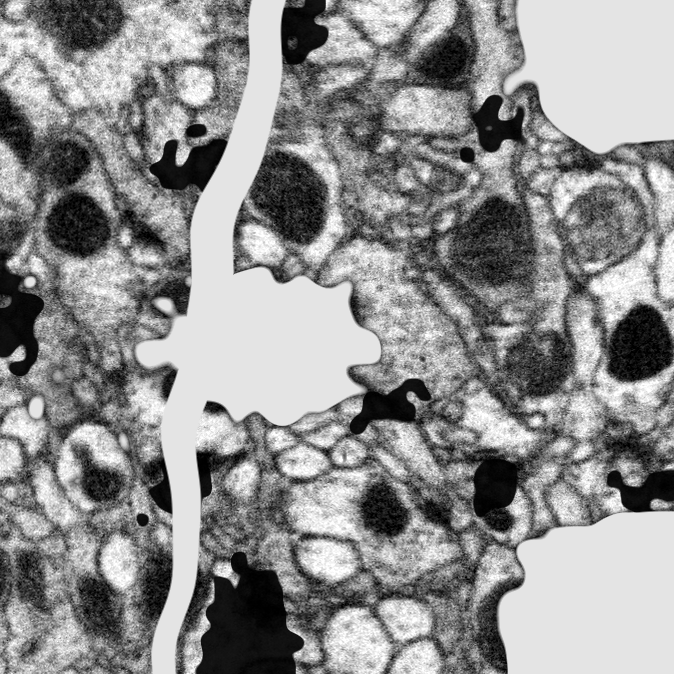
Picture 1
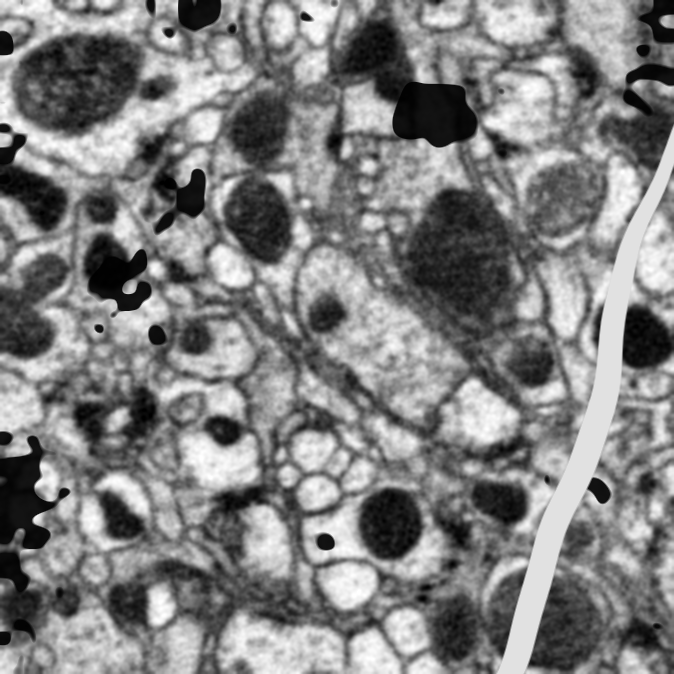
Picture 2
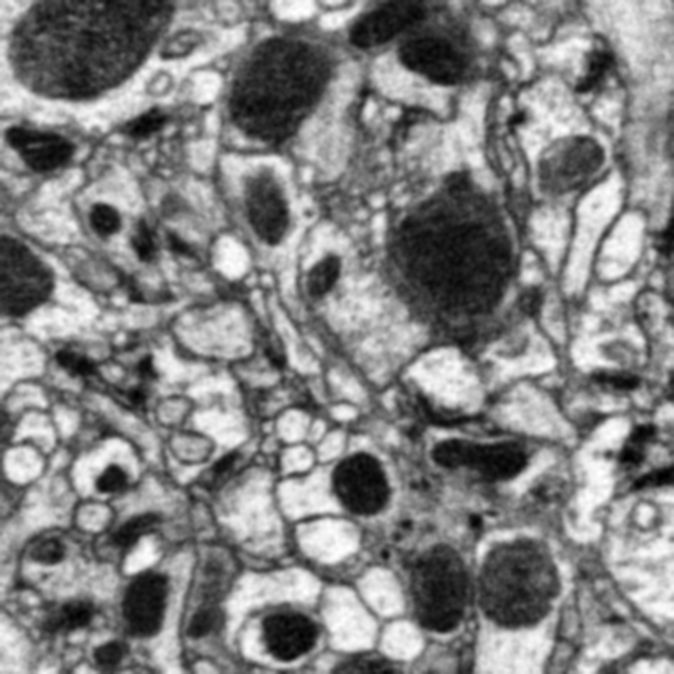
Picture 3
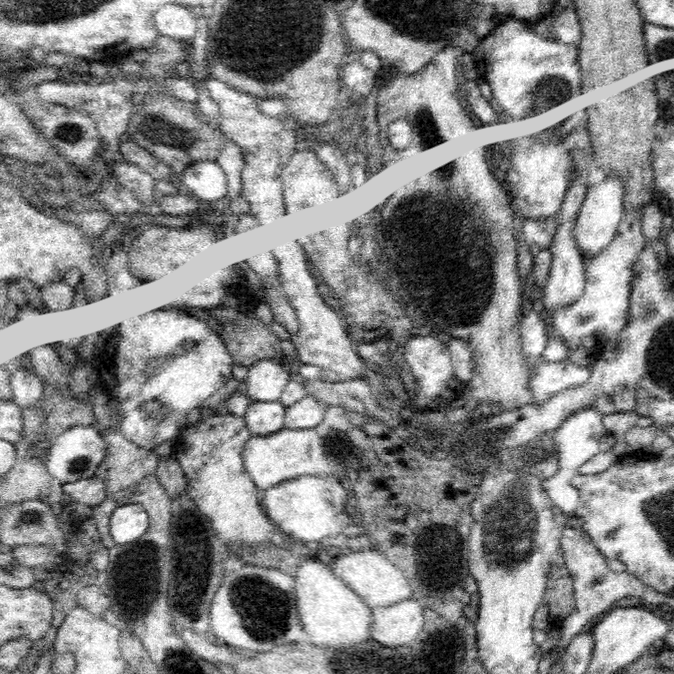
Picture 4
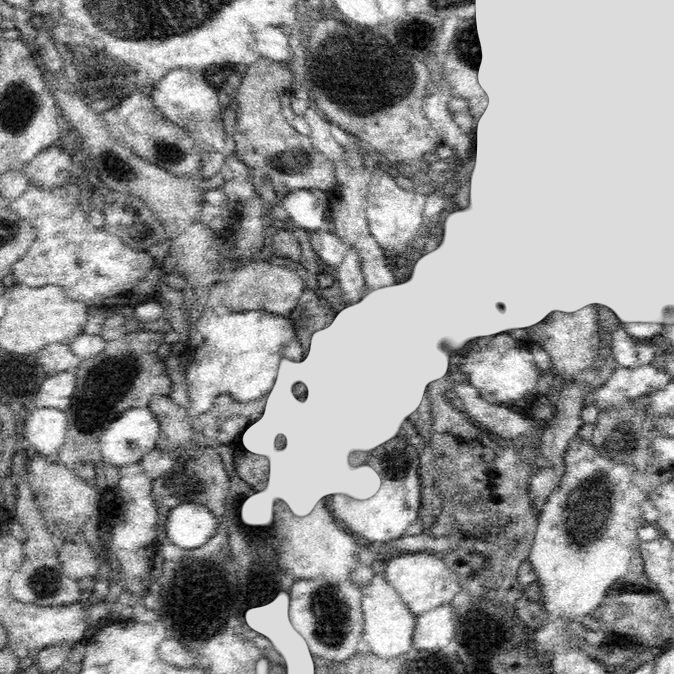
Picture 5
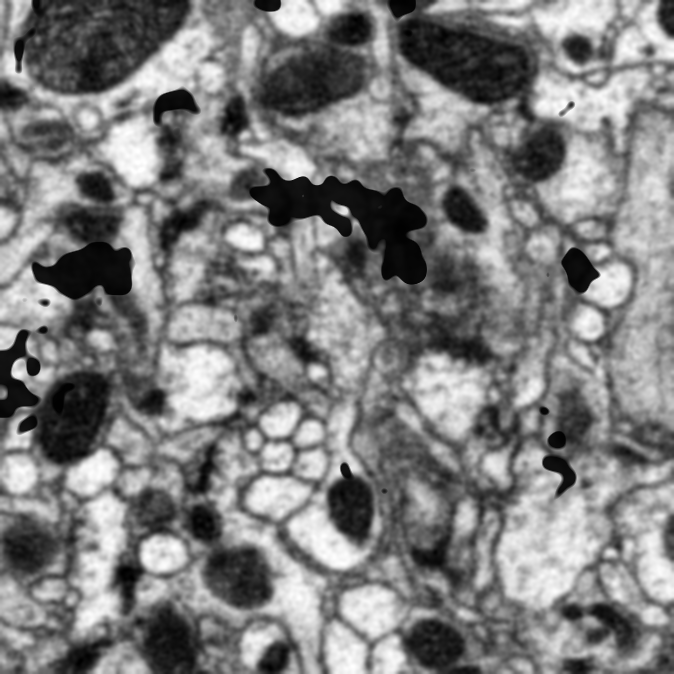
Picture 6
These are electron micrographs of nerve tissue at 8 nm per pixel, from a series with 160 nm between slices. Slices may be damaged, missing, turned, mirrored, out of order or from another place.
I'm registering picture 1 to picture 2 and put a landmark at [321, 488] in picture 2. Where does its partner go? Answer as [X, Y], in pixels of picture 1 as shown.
[303, 457]

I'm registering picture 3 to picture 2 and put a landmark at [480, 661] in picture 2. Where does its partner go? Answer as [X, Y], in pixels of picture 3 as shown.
[462, 633]

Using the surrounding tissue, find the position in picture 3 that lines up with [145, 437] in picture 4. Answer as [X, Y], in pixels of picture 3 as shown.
[177, 463]

